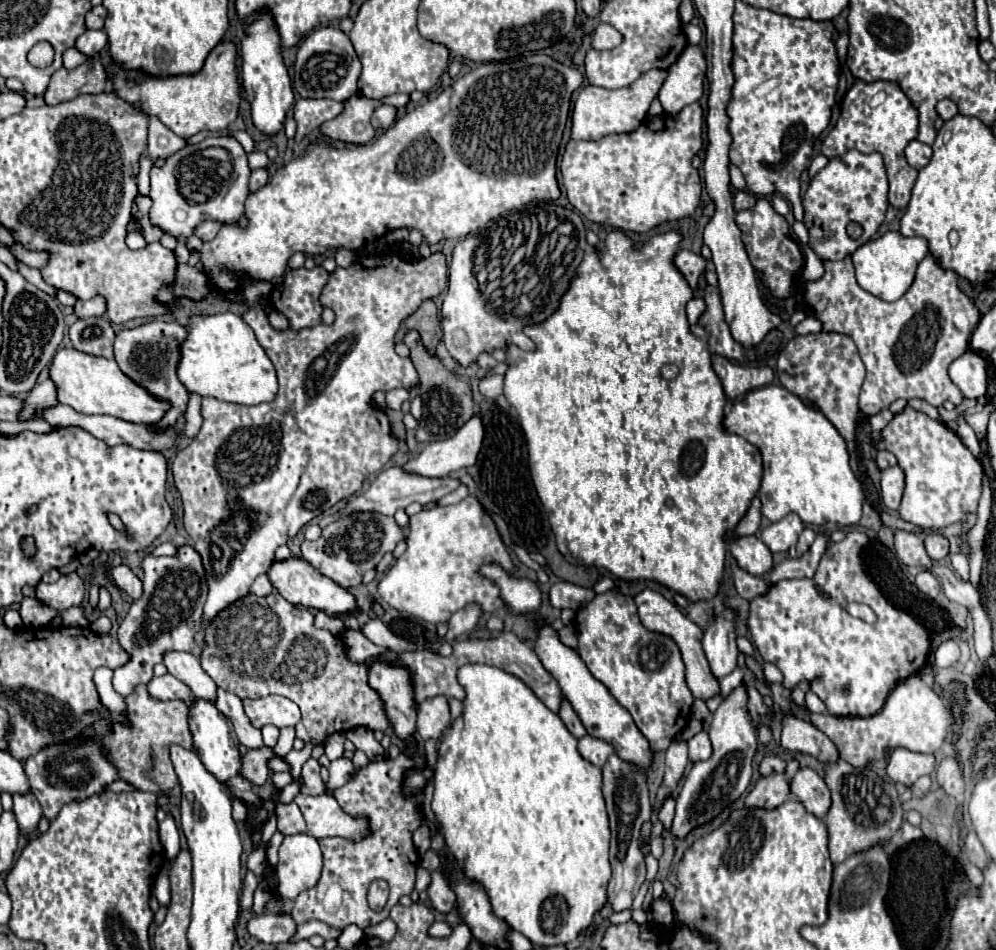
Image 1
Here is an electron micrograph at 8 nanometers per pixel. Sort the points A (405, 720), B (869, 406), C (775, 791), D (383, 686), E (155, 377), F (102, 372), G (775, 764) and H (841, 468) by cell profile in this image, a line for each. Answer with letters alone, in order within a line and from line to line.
A D
B
C
E
F
G
H

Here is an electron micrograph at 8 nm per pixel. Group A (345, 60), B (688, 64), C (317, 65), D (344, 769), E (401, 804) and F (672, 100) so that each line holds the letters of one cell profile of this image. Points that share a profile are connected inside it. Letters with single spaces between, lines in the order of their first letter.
A C
B F
D
E

